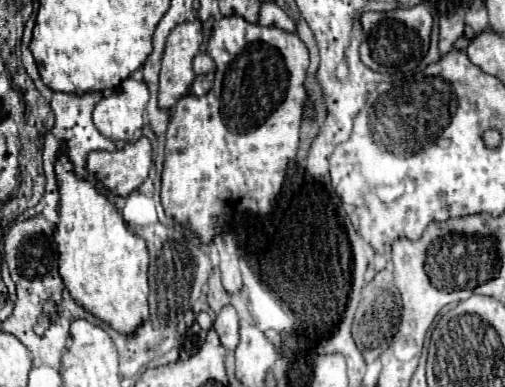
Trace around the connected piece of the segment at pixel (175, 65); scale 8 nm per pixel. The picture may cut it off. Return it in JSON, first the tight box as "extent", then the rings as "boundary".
{"extent":[158,20,202,110],"boundary":[[[200,20],[178,24],[170,32],[160,70],[160,94],[158,94],[160,110],[172,110],[172,106],[180,98],[190,94],[192,82],[196,78],[192,70],[192,60],[198,54],[200,44],[202,44]]]}

